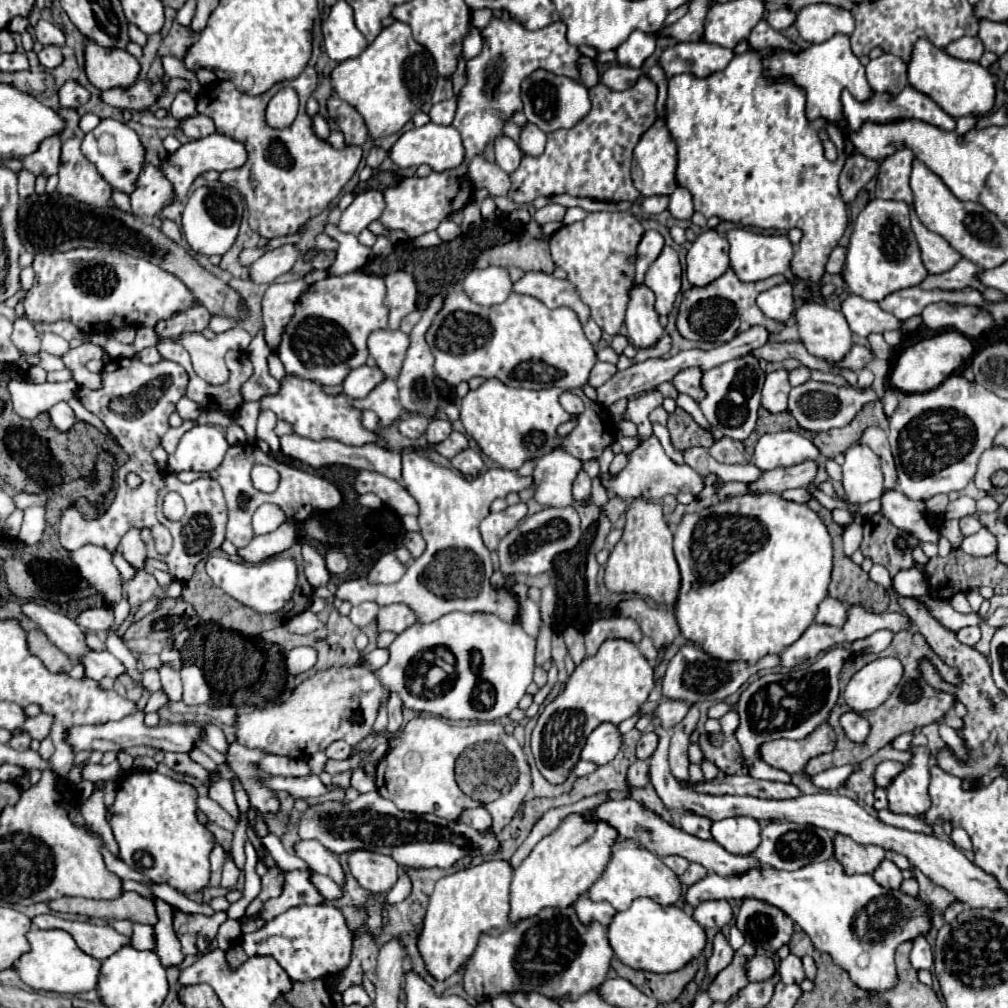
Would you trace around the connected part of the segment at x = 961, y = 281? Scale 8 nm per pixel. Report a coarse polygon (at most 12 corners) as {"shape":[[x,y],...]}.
{"shape":[[961,258],[949,272],[927,274],[923,290],[985,290],[975,278],[981,268]]}

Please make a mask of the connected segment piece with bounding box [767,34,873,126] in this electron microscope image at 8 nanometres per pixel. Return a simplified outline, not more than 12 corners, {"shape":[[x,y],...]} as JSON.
{"shape":[[849,36],[799,54],[775,48],[767,76],[807,92],[807,118],[845,124],[841,90],[873,92]]}

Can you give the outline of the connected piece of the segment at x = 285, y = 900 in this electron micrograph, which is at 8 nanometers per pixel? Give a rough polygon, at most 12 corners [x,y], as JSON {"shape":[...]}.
{"shape":[[309,870],[285,872],[283,892],[265,900],[246,923],[269,922],[293,906],[321,904],[325,898]]}

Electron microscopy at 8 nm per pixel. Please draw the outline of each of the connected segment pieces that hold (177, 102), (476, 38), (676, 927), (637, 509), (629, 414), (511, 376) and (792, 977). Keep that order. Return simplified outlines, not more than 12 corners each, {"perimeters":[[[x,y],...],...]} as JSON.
{"perimeters":[[[187,90],[177,92],[171,114],[177,120],[195,116],[195,100]],[[479,28],[469,30],[463,42],[463,58],[481,54],[483,40]],[[637,898],[607,926],[615,956],[667,974],[703,954],[703,928]],[[633,498],[609,592],[673,608],[681,574],[661,504]],[[647,392],[629,398],[623,418],[637,424],[639,444],[652,436],[649,414],[663,396]],[[449,292],[427,332],[437,376],[571,390],[595,346],[571,308]],[[789,954],[777,974],[783,984],[801,984],[801,958]]]}

